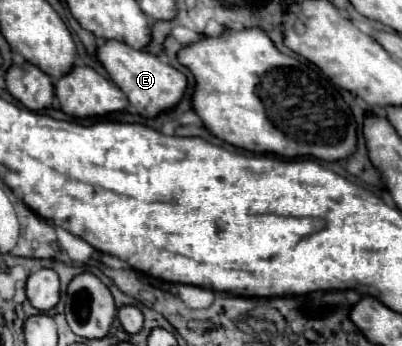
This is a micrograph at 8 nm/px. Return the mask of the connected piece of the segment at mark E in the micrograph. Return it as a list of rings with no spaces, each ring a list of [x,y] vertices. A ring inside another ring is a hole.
[[[109,39],[97,47],[97,57],[99,57],[101,65],[105,67],[105,71],[109,73],[111,81],[127,95],[129,105],[141,117],[155,117],[157,113],[173,107],[175,103],[179,103],[179,99],[183,97],[183,91],[187,87],[187,79],[181,71],[173,69],[167,63],[161,63],[155,55],[151,55],[147,51],[129,47],[127,43]]]

